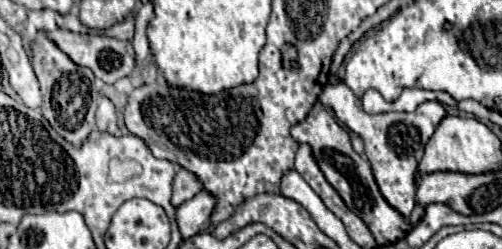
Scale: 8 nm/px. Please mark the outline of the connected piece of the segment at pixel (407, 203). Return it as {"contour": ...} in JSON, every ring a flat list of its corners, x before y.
{"contour":[[327,84,319,94,319,102,335,112,335,116,357,132,365,142,365,154,371,162,375,180,385,200,397,208,403,216,409,216,415,208,415,172,423,156,427,140,433,136,437,124,445,116,445,108,439,102,423,102,415,112,383,112,367,114,361,108,361,100,347,88,347,84]]}

